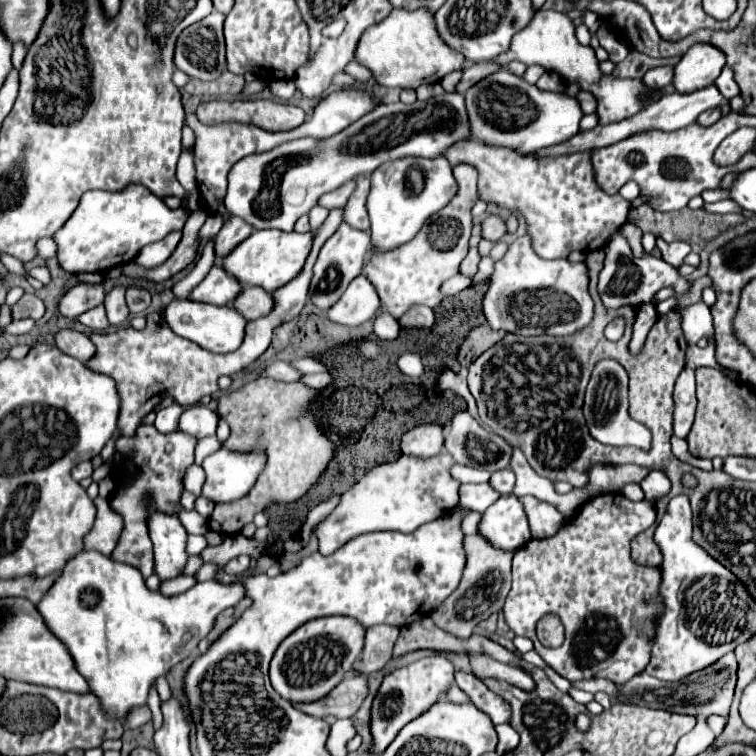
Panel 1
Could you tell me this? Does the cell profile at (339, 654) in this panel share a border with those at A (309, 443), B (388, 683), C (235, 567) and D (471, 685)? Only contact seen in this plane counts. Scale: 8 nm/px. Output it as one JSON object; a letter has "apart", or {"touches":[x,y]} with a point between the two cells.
{"A":"apart","B":"apart","C":"apart","D":"apart"}

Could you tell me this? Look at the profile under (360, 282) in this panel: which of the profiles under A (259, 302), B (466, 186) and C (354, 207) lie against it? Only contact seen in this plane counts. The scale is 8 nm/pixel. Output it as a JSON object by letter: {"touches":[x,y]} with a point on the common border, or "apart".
{"A":"apart","B":{"touches":[374,288]},"C":"apart"}

